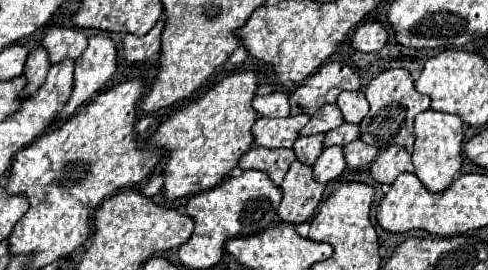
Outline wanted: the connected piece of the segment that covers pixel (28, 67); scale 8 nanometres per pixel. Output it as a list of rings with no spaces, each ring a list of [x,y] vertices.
[[[37,46],[35,50],[31,50],[31,54],[29,54],[27,62],[25,62],[25,70],[23,70],[23,74],[27,76],[27,86],[25,86],[23,94],[21,94],[23,98],[35,94],[41,88],[41,84],[47,78],[49,68],[51,68],[51,60],[49,60],[47,48]]]

